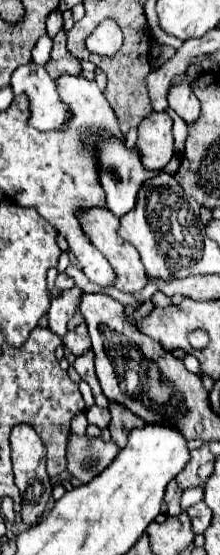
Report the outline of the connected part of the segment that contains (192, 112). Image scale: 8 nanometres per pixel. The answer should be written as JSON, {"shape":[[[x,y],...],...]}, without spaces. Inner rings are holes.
{"shape":[[[189,65],[187,69],[187,79],[175,87],[169,89],[169,107],[175,109],[175,113],[187,123],[187,125],[193,125],[199,115],[201,115],[201,105],[199,105],[199,99],[193,95],[189,83],[191,79],[199,77],[201,73],[201,67],[193,67]]]}

